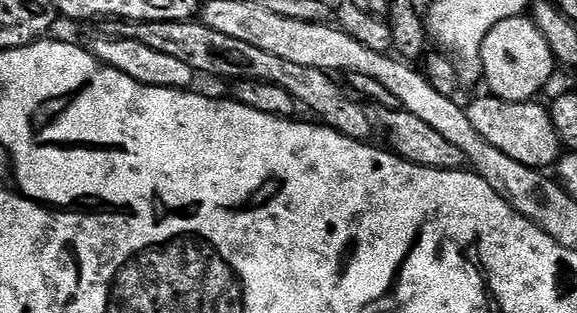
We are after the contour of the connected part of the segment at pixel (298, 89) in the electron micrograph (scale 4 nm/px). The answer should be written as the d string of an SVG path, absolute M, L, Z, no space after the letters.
M109 18L104 24L106 37L143 42L143 46L151 46L151 50L160 50L162 54L191 66L194 74L201 75L202 72L205 76L222 76L223 79L229 80L228 82L258 80L271 82L271 86L283 86L287 94L297 99L298 105L305 107L306 104L318 116L314 117L322 125L334 128L352 140L369 142L374 139L373 120L364 108L366 105L350 95L344 87L341 89L330 73L315 70L315 66L299 66L296 62L287 62L267 50L259 50L259 46L251 46L251 42L242 42L239 38L231 38L219 30L211 30L211 26L197 18L179 22L139 22Z

